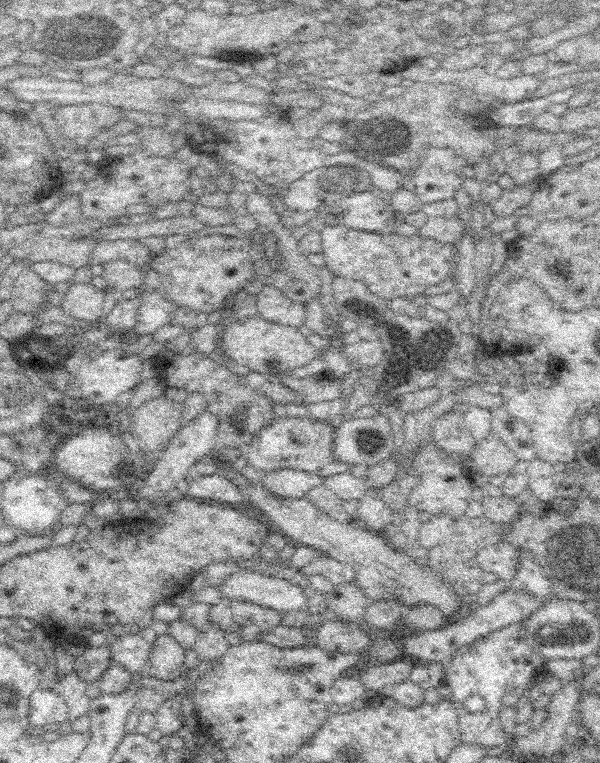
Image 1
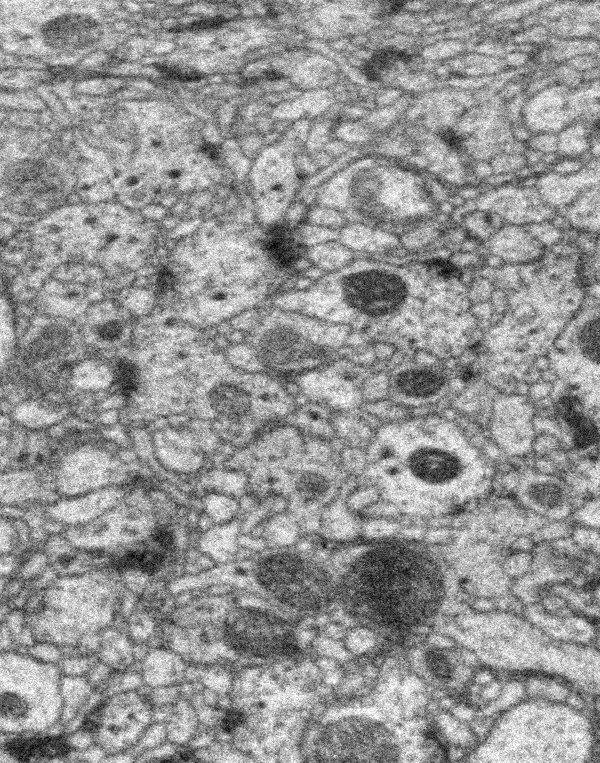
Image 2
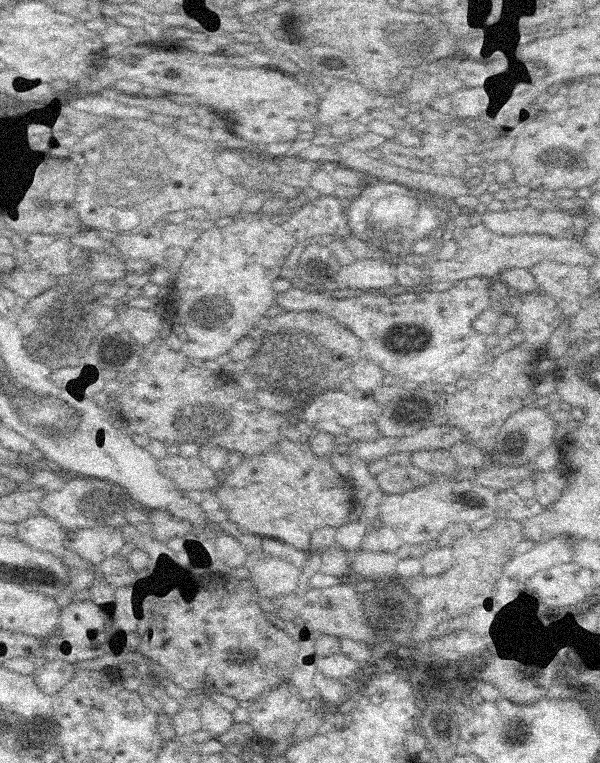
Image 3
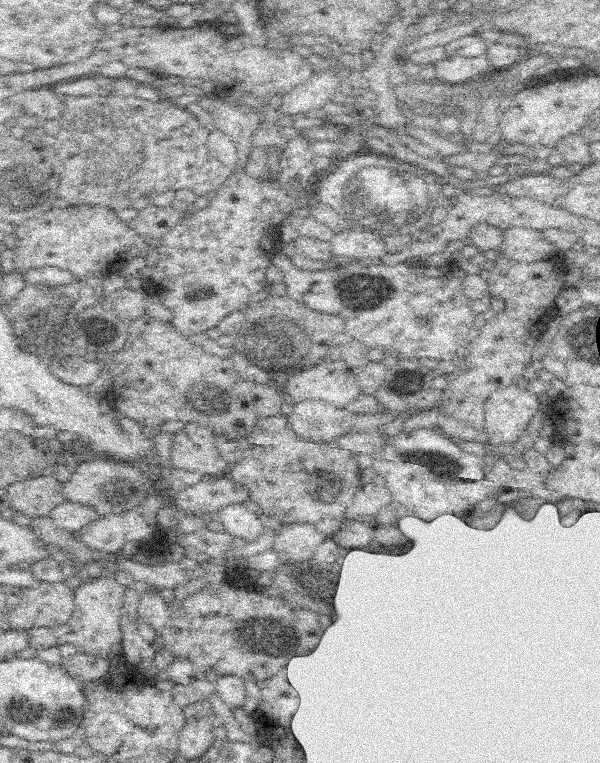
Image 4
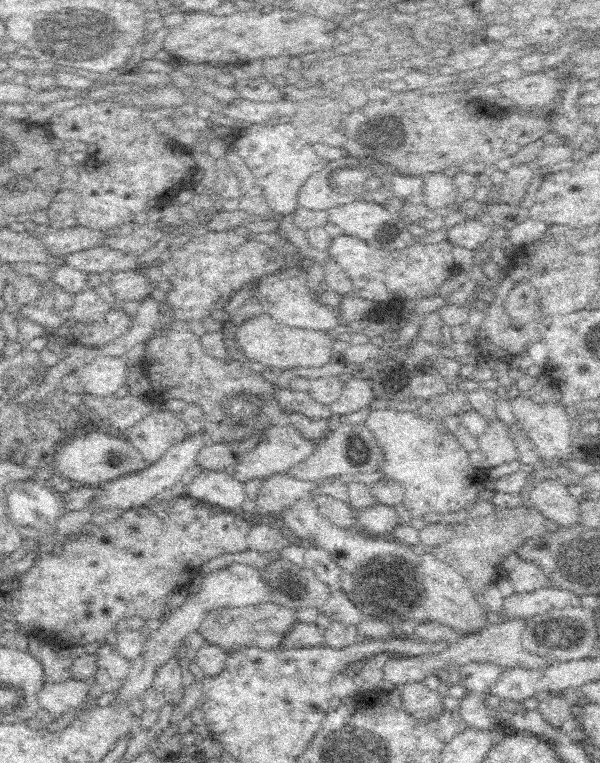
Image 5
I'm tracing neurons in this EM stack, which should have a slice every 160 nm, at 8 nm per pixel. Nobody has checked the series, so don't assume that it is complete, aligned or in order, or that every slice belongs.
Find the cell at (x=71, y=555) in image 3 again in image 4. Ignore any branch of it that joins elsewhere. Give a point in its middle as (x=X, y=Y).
(x=68, y=516)

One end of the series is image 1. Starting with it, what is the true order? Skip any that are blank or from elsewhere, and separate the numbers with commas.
1, 5, 2, 4, 3

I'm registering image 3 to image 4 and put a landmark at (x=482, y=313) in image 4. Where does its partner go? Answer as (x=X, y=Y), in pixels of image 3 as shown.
(x=493, y=342)

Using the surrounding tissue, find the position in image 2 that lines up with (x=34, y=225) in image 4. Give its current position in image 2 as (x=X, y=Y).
(x=46, y=227)

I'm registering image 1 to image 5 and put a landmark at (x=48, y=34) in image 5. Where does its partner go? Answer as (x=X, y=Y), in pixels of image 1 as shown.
(x=48, y=34)

